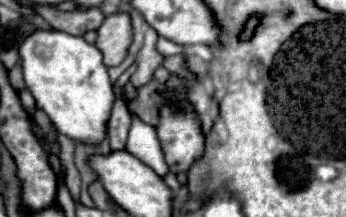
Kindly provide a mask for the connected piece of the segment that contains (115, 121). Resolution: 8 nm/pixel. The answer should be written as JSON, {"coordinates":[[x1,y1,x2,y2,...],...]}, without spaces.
{"coordinates":[[134,65,128,67,128,71,124,71,120,75,120,79,116,81,114,85,114,93,116,93,116,101,114,101,114,107,112,107,112,113,110,113,110,119,108,119,108,141,110,141,110,147,114,151,118,149,124,149,126,147,126,139,128,139,128,131,130,131,130,111,128,111,128,105,126,101,122,99,122,91,130,79,130,75,134,73]]}

